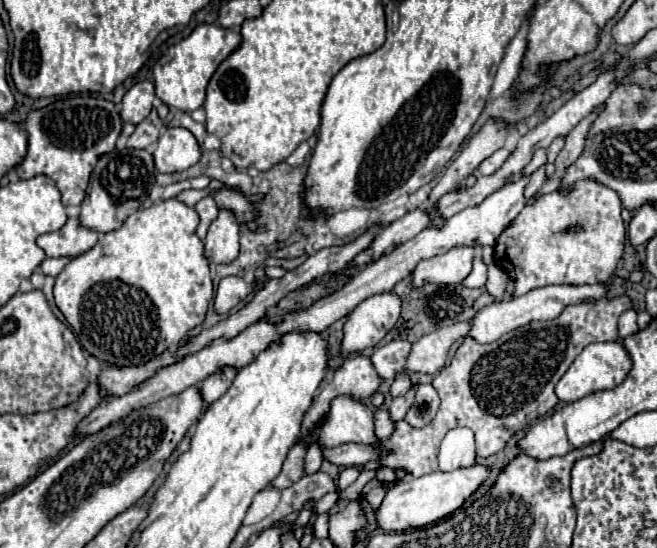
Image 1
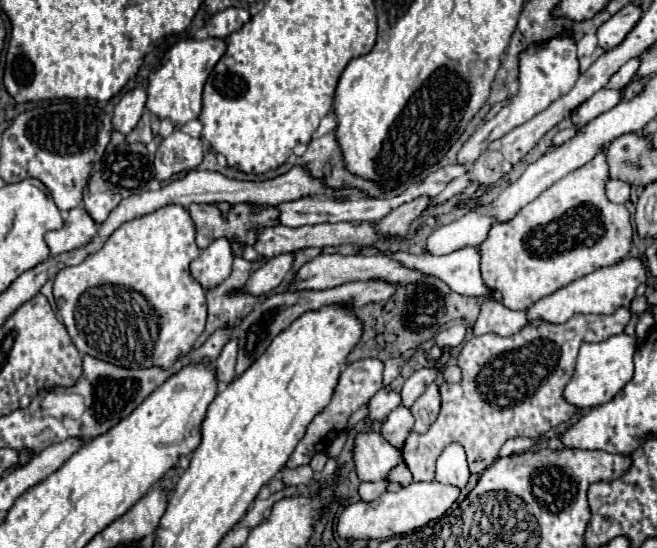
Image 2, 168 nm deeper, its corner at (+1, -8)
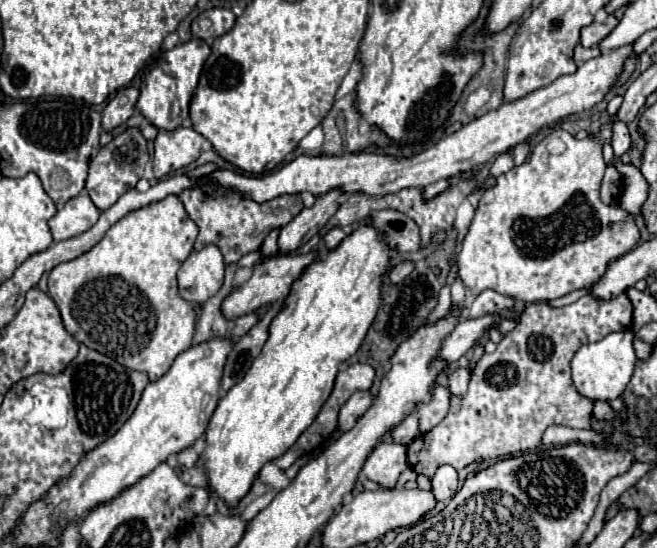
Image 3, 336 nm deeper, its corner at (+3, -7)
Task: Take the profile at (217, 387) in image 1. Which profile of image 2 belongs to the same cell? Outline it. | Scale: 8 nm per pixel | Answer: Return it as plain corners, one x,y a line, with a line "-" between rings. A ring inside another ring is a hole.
231,336
231,340
223,346
223,352
213,362
217,378
229,384
235,378
235,360
237,360
237,336

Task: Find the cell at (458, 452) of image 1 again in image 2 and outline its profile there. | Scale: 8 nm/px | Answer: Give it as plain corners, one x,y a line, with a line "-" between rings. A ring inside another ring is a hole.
459,444
447,446
437,460
437,482
465,488
467,480
469,480
469,468
465,450

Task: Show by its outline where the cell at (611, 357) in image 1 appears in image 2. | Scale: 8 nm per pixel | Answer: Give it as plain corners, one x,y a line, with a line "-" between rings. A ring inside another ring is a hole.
617,334
597,344
583,344
577,356
577,366
571,382
565,388
565,400
579,408
595,408
609,402
633,376
633,354
635,354
635,336

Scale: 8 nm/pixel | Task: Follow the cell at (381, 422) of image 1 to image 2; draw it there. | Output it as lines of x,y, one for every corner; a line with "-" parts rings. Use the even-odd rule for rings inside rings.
397,406
381,424
381,434
383,438
393,444
395,448
401,448
405,438
409,436
411,428
413,428
413,416
409,412
409,408
405,406

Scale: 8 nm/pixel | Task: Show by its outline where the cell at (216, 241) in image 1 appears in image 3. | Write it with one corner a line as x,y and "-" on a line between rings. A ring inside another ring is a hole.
217,245
193,251
177,273
181,297
191,303
205,303
221,289
223,275
225,261

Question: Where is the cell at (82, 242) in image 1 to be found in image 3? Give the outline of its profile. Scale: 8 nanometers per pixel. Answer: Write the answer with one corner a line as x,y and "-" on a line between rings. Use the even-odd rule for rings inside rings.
79,193
77,197
69,199
63,207
59,207
57,215
49,219
49,229
55,241
65,241
89,231
97,223
99,215
101,211
97,211
89,195

